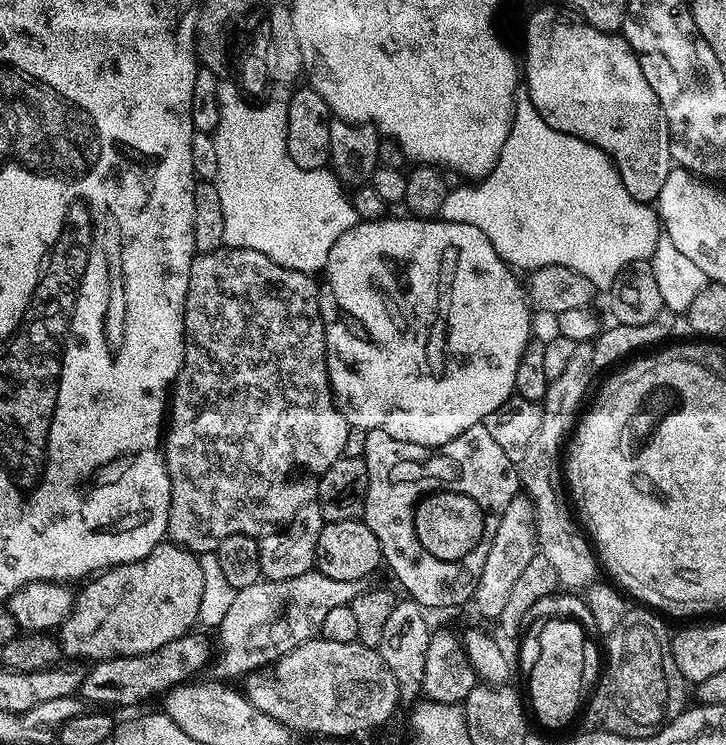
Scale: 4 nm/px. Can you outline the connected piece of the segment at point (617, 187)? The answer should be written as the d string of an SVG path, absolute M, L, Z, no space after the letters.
M527 95L516 97L512 114L512 129L506 146L493 166L473 188L453 187L448 193L443 219L466 222L490 238L490 246L513 269L531 270L542 266L566 266L590 278L593 289L607 290L626 265L635 260L651 261L654 246L662 235L657 209L652 204L638 202L622 186L620 169L598 146L570 134L551 128L538 114Z

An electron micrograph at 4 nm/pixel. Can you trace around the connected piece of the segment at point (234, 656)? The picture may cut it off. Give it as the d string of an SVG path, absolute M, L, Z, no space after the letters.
M318 571L298 574L298 578L285 580L260 579L254 586L235 589L235 596L226 616L218 623L220 630L220 644L218 640L218 659L215 661L215 675L221 681L232 682L235 676L247 677L250 672L257 672L267 664L274 664L278 657L286 655L290 650L302 646L302 642L317 639L322 621L326 614L343 604L351 604L353 598L365 591L363 580L354 582L338 582L338 578L326 578L326 574Z

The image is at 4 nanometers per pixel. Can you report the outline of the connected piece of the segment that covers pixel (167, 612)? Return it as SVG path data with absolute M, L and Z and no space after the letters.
M162 542L146 554L146 558L126 562L125 564L115 564L112 568L105 568L99 574L93 575L87 581L88 584L81 592L75 593L72 601L72 612L66 618L66 622L61 624L58 629L58 640L62 645L63 655L68 658L80 658L76 656L86 656L89 661L99 662L108 660L112 656L137 656L138 654L150 654L150 650L158 650L158 646L166 646L166 642L174 642L174 638L182 638L187 632L193 631L199 621L199 606L202 603L202 566L200 565L200 556L197 553L188 551L187 548L181 548L179 544L171 542Z

